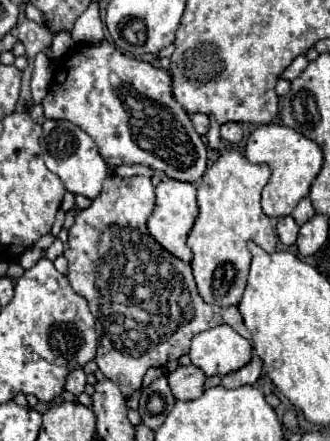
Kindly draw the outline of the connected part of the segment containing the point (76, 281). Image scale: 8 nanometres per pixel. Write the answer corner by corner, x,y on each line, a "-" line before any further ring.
118,175
106,177
100,195
92,201
92,205
90,205
88,209
84,209
84,211
80,211
80,213
76,215
76,223
70,227
70,231
68,231
68,241
66,241
66,245
64,245
64,257
68,259
68,273
66,273
66,277
68,277
70,285
72,285
72,289
74,289
80,297
84,297
84,299
88,301
90,311
92,311
92,307
98,307
98,309
96,309
96,317
98,317
98,325
96,325
96,327
98,327
100,347
102,347
102,349
98,349
98,353
96,353
96,363
98,363
100,371
104,373
104,377
110,379
110,381
114,381
114,383
122,389
122,393
124,393
126,397
128,397
130,393
134,393
136,389
140,389
142,377
144,377
144,373
146,373
152,365
180,359
182,355
188,353
192,337
198,335
198,333
202,333
202,331
206,331
206,329
210,329
210,327
216,327
216,325
224,325
224,323
226,323
226,325
230,325
232,329
236,329
242,337
250,339
250,333
248,333
248,329
244,327
244,321
242,321
242,315
238,313
238,307
218,309
216,305
206,305
206,303
202,301
202,297
198,297
198,289
196,289
196,285
194,285
194,277
192,277
192,273
190,273
190,265
184,263
184,261
180,261
180,259
174,257
172,253
168,253
168,251
148,233
146,221
148,221
148,217
152,215
152,211
154,211
154,185
150,183
150,177
130,177
130,179
122,179
122,177
118,177

